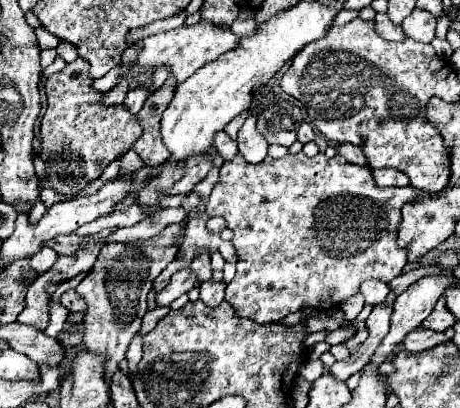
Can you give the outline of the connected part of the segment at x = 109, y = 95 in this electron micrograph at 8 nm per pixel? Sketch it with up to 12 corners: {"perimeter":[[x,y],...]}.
{"perimeter":[[109,90],[101,104],[123,104],[129,90]]}

